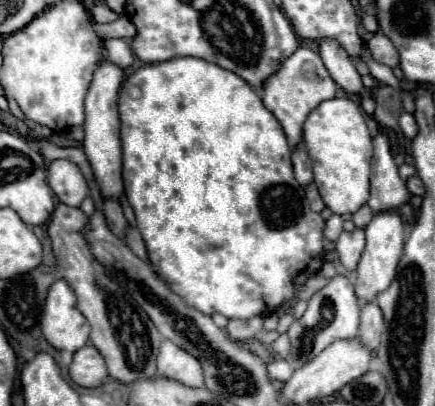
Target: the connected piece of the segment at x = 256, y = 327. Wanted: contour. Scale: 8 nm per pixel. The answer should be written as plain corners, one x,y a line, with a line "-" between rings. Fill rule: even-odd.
254,317
250,321
232,319
232,321
228,321
226,331
232,341
246,341
246,339
256,337
262,331
262,323
264,323
264,317

